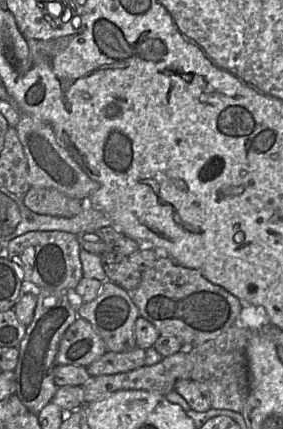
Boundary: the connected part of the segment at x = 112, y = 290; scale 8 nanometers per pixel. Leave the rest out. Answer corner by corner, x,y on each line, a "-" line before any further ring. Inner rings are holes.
106,280
101,285
98,296
91,302
82,303
77,310
77,317
87,320
103,340
106,350
126,352
137,347
134,337
134,324
140,316
136,305
127,292
113,282

